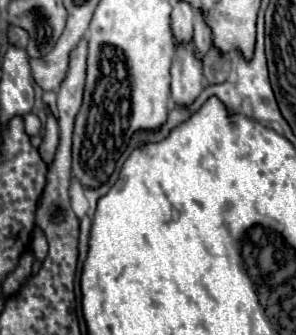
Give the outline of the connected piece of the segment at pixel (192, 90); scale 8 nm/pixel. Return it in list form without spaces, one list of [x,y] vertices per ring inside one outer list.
[[[192,43],[178,45],[176,57],[172,61],[172,103],[192,105],[202,89],[202,61],[194,57]]]

